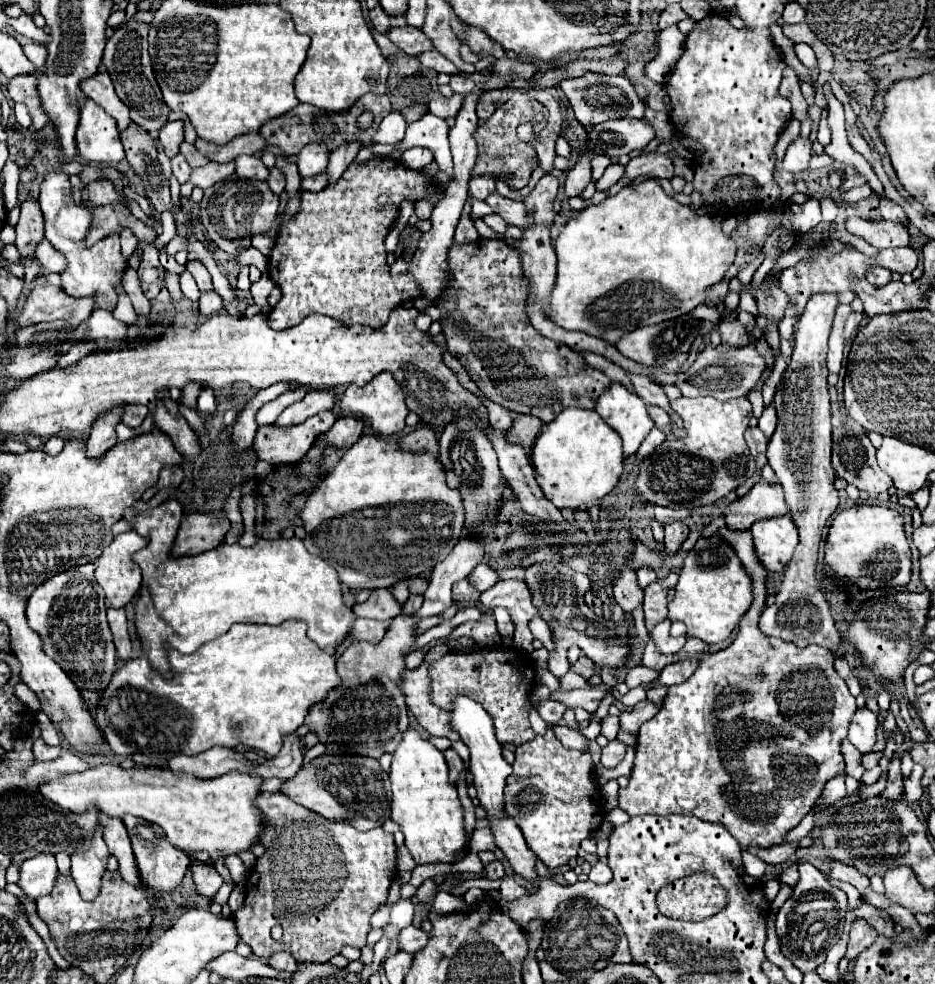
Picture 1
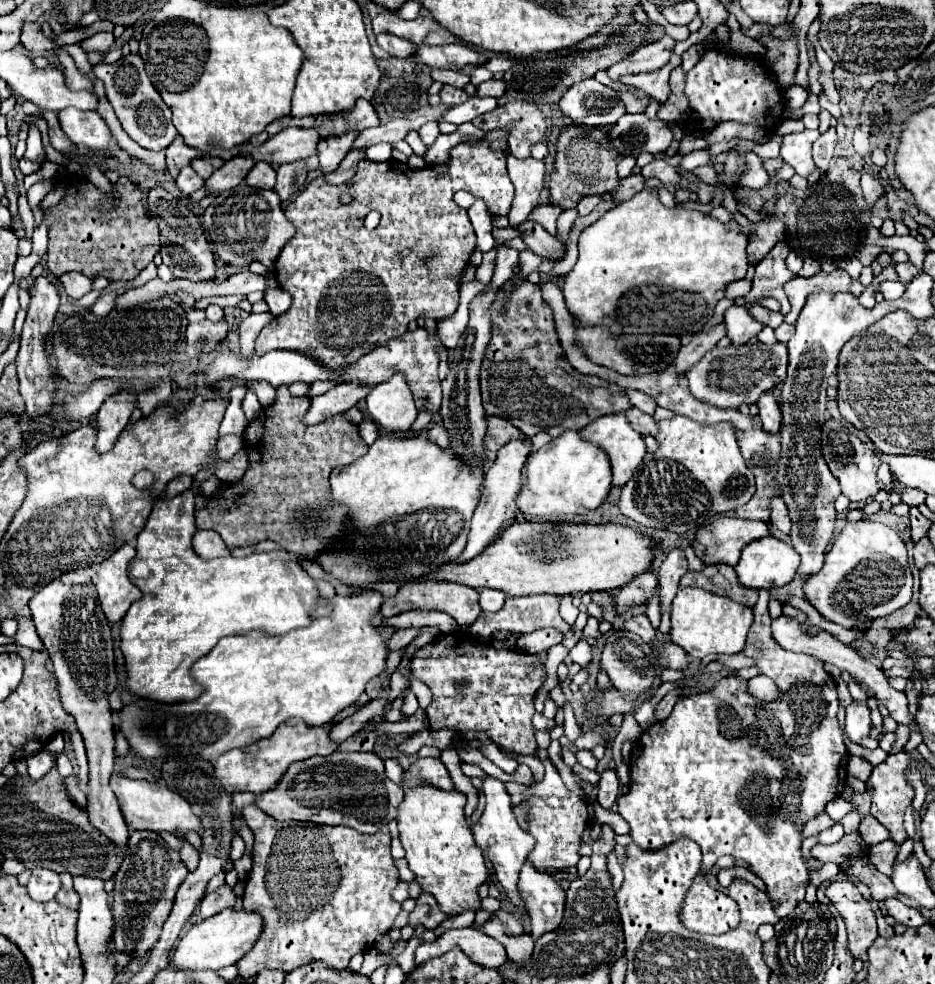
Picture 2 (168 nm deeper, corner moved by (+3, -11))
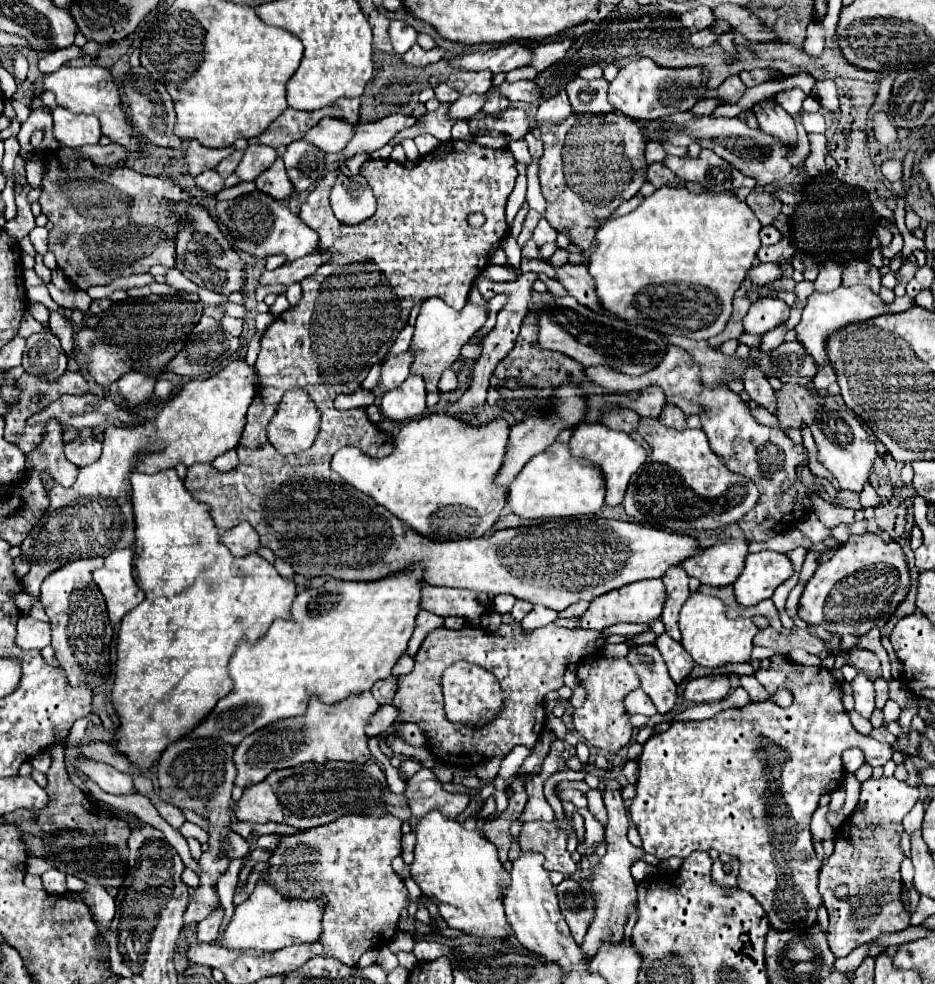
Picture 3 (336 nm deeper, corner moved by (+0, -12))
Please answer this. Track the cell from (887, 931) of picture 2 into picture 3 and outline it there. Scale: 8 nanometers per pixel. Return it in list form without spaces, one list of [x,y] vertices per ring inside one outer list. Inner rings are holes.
[[[881,777],[881,779],[867,779],[861,783],[861,799],[859,799],[859,809],[847,819],[837,829],[835,837],[835,851],[827,859],[827,863],[821,867],[819,875],[819,895],[823,897],[823,905],[829,911],[829,929],[827,929],[827,939],[831,945],[831,951],[837,957],[847,957],[855,947],[873,941],[877,935],[884,933],[895,933],[907,927],[907,915],[905,909],[901,907],[899,893],[901,893],[901,875],[899,875],[899,865],[903,861],[903,851],[901,851],[901,833],[903,829],[903,817],[913,809],[915,801],[919,799],[919,791],[913,787],[907,787],[903,781],[895,777]],[[839,883],[849,885],[849,901],[839,901],[835,897],[835,887]]]

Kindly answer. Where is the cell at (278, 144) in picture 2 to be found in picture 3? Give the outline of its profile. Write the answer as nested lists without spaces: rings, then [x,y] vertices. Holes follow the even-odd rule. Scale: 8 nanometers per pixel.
[[[325,117],[315,127],[305,131],[305,135],[301,139],[305,143],[313,143],[315,147],[323,149],[325,153],[339,153],[347,145],[351,135],[353,135],[351,123],[333,119],[333,117]]]

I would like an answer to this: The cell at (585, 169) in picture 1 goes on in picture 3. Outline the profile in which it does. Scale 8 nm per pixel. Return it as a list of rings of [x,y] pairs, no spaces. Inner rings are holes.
[[[573,113],[557,125],[541,123],[539,129],[545,145],[539,161],[539,181],[547,201],[545,217],[551,227],[567,229],[571,243],[583,251],[593,251],[597,221],[607,219],[645,183],[645,139],[633,119],[617,113]]]

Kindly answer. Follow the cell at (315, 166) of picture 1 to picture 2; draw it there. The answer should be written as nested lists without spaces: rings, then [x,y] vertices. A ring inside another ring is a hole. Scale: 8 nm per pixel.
[[[348,130],[342,136],[330,136],[320,140],[318,144],[318,160],[320,160],[320,170],[322,172],[334,172],[338,168],[338,164],[346,158],[346,154],[350,152],[356,136],[360,132],[356,130]]]

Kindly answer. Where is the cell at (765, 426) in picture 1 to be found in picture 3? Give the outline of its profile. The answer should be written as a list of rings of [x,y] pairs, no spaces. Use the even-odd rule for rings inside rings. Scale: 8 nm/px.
[[[751,367],[745,375],[745,391],[749,393],[751,401],[765,407],[769,413],[775,413],[775,391],[769,385],[769,381],[763,377],[763,373],[757,367]]]

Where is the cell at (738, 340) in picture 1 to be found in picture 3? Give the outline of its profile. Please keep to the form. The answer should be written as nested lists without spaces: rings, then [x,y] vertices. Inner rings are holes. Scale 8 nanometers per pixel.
[[[757,299],[743,317],[743,329],[751,335],[765,335],[789,319],[789,307],[781,299]]]

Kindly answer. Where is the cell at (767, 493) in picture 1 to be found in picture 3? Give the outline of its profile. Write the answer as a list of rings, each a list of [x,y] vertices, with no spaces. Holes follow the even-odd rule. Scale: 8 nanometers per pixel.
[[[725,539],[725,541],[717,541],[715,545],[703,549],[701,553],[685,559],[683,569],[687,571],[687,575],[697,577],[705,585],[715,585],[715,587],[731,585],[741,575],[747,553],[749,553],[749,543],[745,539]]]

